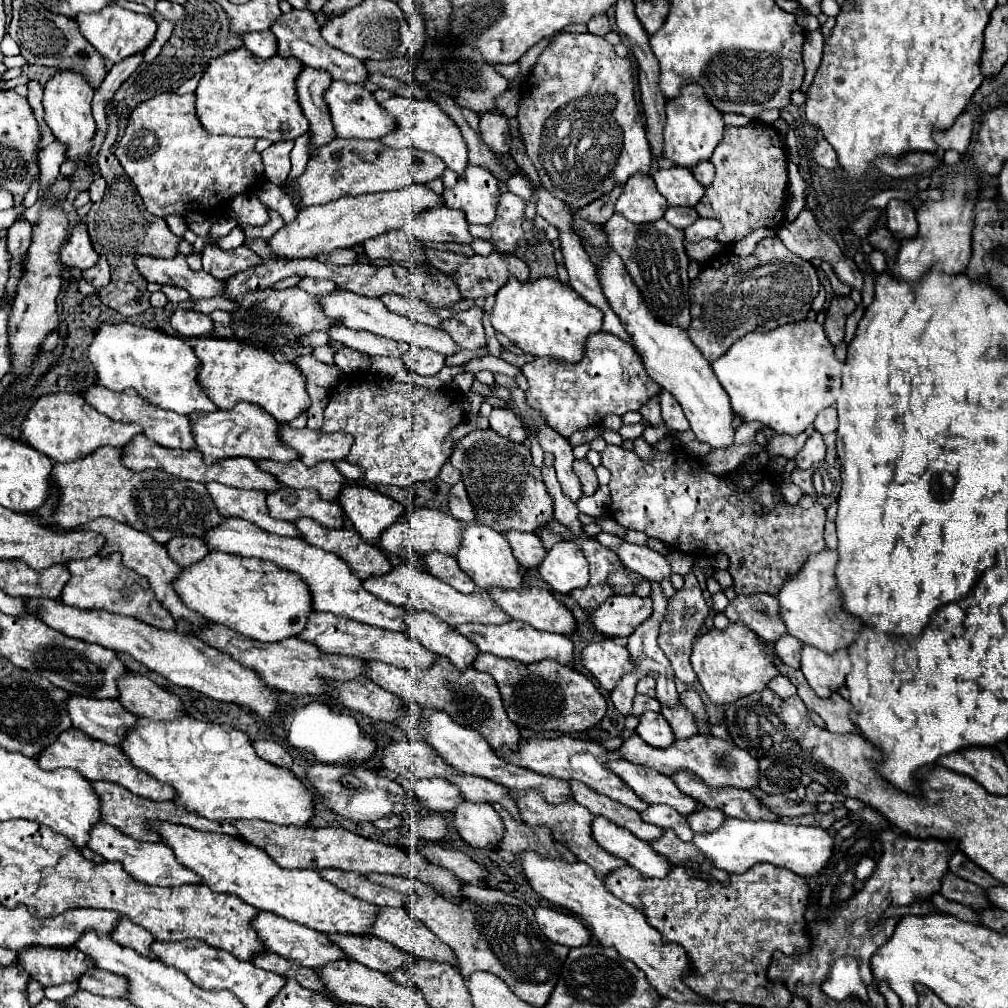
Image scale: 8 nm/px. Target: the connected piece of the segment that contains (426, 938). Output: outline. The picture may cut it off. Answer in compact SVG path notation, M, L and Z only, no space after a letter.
M381 908L375 924L373 934L381 940L387 940L405 952L431 960L431 962L445 962L457 968L457 958L453 950L443 944L429 928L425 928L419 920L409 916L405 908Z

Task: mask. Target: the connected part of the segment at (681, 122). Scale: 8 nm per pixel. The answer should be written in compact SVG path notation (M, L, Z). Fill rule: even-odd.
M687 84L681 96L665 102L667 124L665 124L665 158L677 166L693 168L699 160L709 160L715 146L723 140L723 114L709 102L699 84Z

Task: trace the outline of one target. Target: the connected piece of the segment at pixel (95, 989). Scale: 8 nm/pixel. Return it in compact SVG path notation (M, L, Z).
M93 968L79 980L79 988L93 992L97 996L109 996L109 998L127 998L127 980L123 976L117 976L113 972Z

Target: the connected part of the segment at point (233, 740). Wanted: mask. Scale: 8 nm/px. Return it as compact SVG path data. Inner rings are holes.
M183 716L177 722L155 722L139 718L137 728L121 742L121 750L131 762L155 776L161 782L177 788L175 804L189 808L189 812L201 812L209 820L265 820L281 826L309 826L313 818L313 794L309 788L289 770L259 758L251 746L247 734L229 728L229 738L213 752L215 744L201 740L207 730L207 722Z

